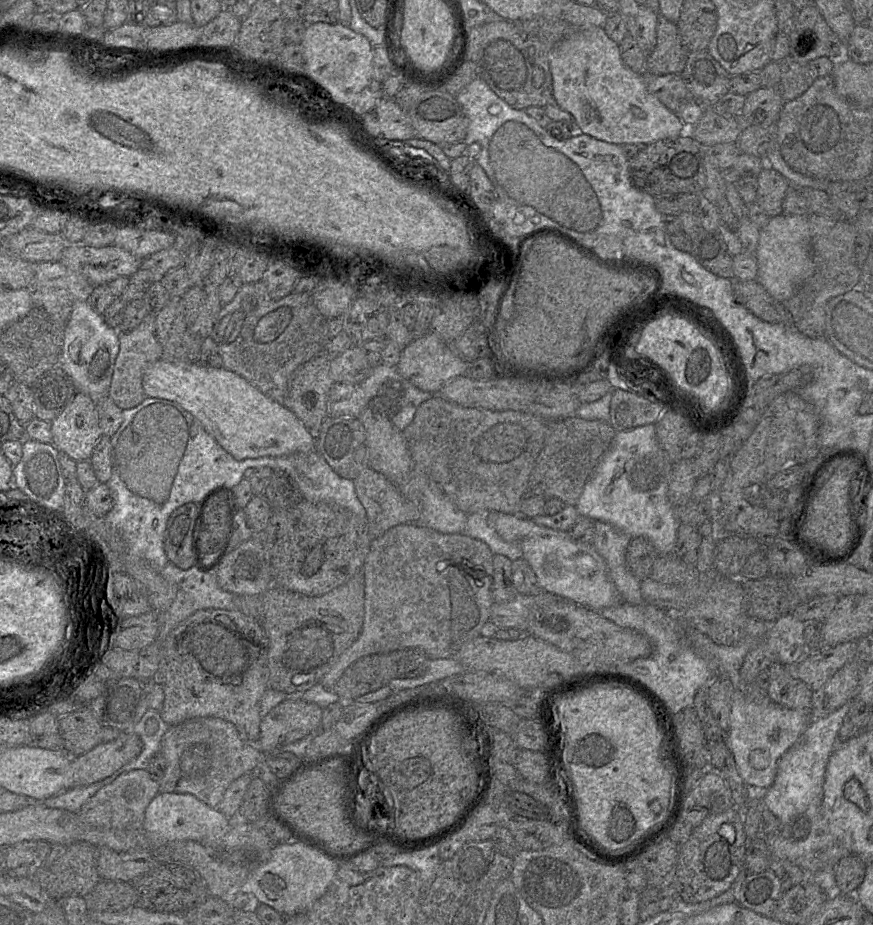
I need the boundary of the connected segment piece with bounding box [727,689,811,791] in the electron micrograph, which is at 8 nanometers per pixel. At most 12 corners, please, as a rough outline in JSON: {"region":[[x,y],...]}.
{"region":[[736,689],[727,739],[744,783],[767,790],[810,710]]}

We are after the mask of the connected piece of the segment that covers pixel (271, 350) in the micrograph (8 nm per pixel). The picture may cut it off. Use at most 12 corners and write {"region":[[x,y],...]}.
{"region":[[260,280],[210,337],[225,369],[284,406],[296,369],[325,353],[311,294]]}

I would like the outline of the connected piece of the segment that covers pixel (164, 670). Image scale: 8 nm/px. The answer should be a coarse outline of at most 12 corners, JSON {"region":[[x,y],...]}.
{"region":[[197,610],[151,680],[174,726],[260,734],[268,638],[240,610]]}

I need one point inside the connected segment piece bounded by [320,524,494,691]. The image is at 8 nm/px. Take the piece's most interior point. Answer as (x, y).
(426, 590)

